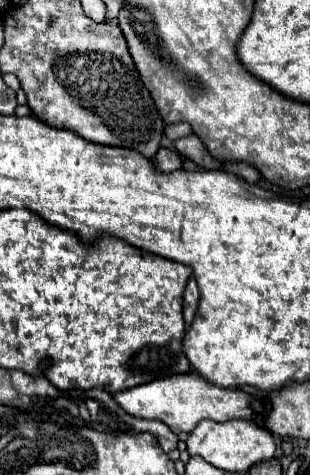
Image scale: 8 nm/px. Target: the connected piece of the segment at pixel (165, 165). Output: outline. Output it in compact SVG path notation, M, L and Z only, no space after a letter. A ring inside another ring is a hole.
M161 147L161 149L157 151L157 155L153 157L153 163L155 163L155 167L157 167L159 171L163 171L163 173L181 169L181 165L183 165L183 163L181 163L181 157L179 157L175 151L165 149L165 147Z

